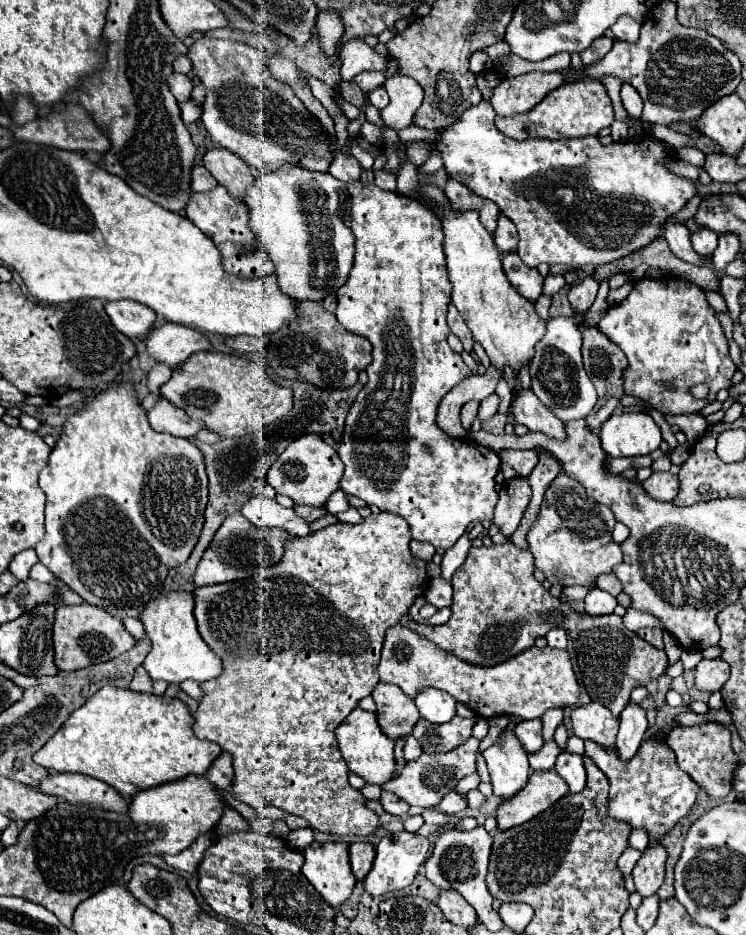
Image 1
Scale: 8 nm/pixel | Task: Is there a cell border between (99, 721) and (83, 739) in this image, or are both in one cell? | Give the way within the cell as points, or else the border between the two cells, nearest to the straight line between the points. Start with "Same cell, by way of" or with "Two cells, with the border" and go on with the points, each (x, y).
Same cell, by way of (84, 739)

